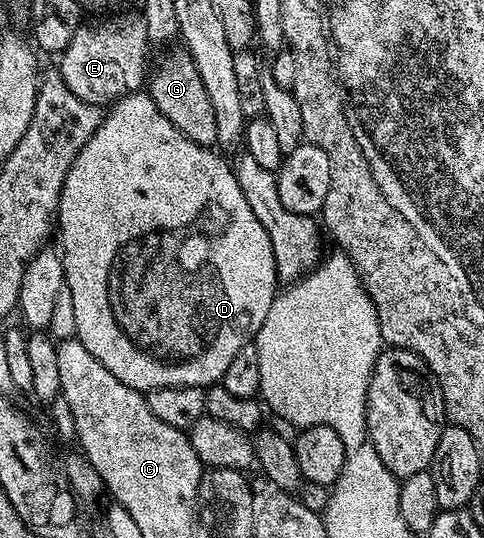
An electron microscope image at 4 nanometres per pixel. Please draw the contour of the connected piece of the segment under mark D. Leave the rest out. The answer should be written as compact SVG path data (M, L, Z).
M143 90L119 96L107 108L96 132L86 141L78 153L60 194L58 208L59 250L64 261L64 282L73 298L75 338L118 379L122 385L141 393L159 387L203 387L219 384L224 378L230 360L238 354L242 345L253 342L262 329L262 321L278 299L278 280L274 265L274 249L266 229L262 229L258 217L250 213L246 197L232 172L231 162L212 147L203 147L190 141L176 130L176 126L162 114L158 105Z

